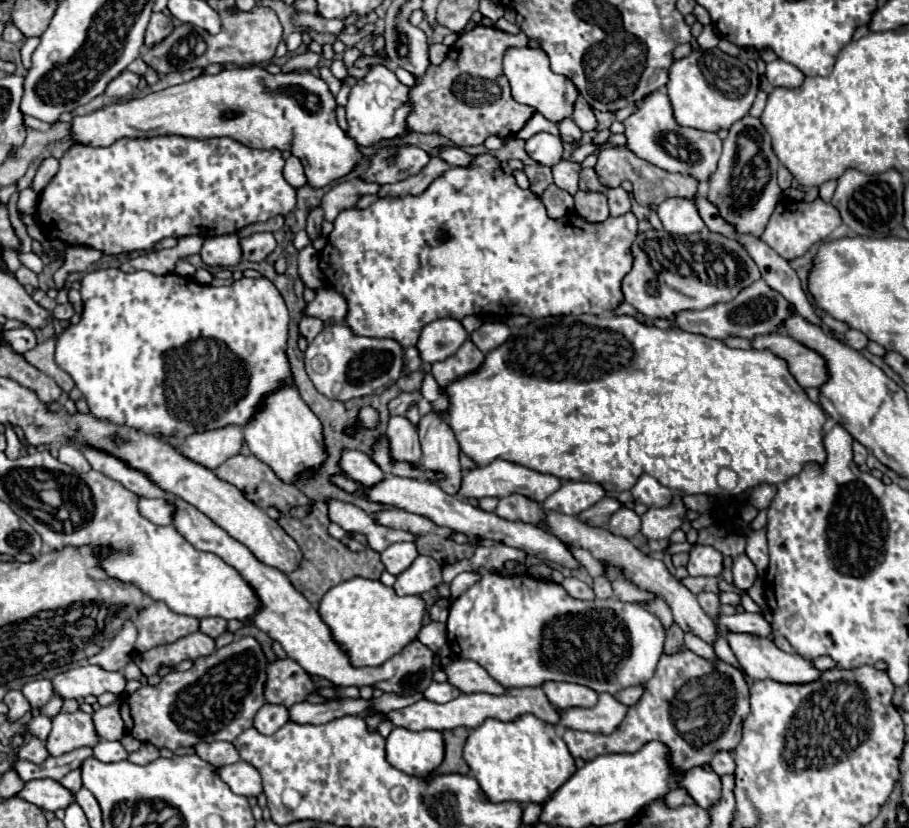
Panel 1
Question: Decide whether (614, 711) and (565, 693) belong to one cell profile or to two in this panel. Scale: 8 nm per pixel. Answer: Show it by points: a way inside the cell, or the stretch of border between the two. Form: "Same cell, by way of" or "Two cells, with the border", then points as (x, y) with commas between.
Two cells, with the border (556, 709), (565, 710), (568, 708), (575, 707), (592, 708), (593, 705), (596, 705), (599, 695)

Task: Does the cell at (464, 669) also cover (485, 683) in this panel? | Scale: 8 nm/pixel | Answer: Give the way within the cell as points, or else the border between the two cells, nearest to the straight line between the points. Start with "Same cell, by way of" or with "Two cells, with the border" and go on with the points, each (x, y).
Same cell, by way of (476, 674)

